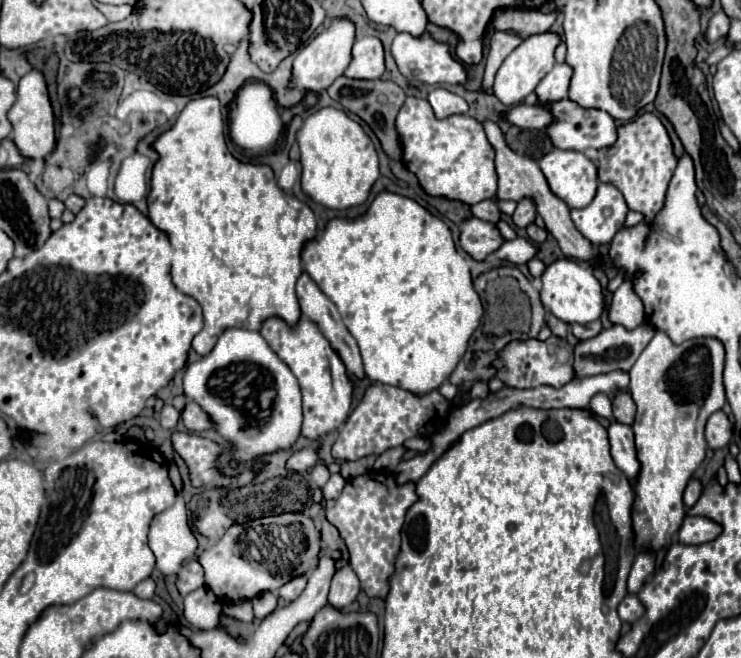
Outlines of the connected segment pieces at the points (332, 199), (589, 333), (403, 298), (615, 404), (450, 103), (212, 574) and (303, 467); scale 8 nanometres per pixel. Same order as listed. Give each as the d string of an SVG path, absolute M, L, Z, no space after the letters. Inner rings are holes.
M322 108L310 114L298 130L302 190L318 204L332 210L346 210L368 200L372 184L378 180L378 154L372 140L364 134L358 122L348 118L342 110Z
M600 320L590 322L590 324L572 324L572 332L578 340L588 340L602 332L602 324L600 324Z
M392 192L378 194L374 198L374 202L370 204L368 212L362 218L358 218L358 220L344 220L344 218L330 220L328 226L326 226L326 230L316 240L310 240L304 246L302 262L304 262L304 268L306 268L308 276L336 304L336 308L338 308L338 312L342 316L346 328L356 338L356 342L360 346L360 352L362 352L366 376L372 382L382 382L382 384L390 384L390 386L396 386L396 388L404 388L404 390L408 390L408 392L412 392L416 396L424 396L428 392L432 392L432 390L438 390L440 384L444 380L448 380L448 376L452 374L452 370L456 368L456 364L460 362L460 358L464 356L464 352L468 348L468 340L474 334L474 330L478 328L480 318L482 318L482 312L484 312L482 310L480 296L476 294L476 290L472 286L470 268L468 268L466 260L456 252L456 246L454 246L454 240L452 240L452 232L448 230L448 226L442 220L438 220L436 216L432 216L430 212L426 212L414 200L404 198L404 196L398 196L398 194L392 194Z
M620 392L614 400L612 400L612 408L614 408L614 420L620 424L634 424L634 414L636 414L636 404L632 400L630 394Z
M436 88L428 94L428 102L432 104L432 110L438 118L448 118L452 114L464 114L468 112L468 104L464 98L458 94L446 90L446 88Z
M284 512L244 524L232 524L218 542L198 556L198 562L206 572L206 586L212 588L220 600L252 600L256 594L276 592L288 580L316 568L320 544L320 530L308 514Z
M314 446L294 452L288 460L288 468L296 470L296 472L306 472L316 464L318 464L318 448L314 448Z

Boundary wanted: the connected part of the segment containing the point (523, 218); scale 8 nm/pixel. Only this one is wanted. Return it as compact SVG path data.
M522 198L518 202L518 208L516 208L514 216L512 216L514 224L518 228L526 228L528 224L534 222L534 218L536 218L536 204L534 204L534 200L532 198Z

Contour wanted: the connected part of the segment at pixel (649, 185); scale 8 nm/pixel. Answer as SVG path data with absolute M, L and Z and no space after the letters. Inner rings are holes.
M646 112L638 118L618 126L618 140L612 148L606 150L606 156L600 152L600 180L612 182L624 194L630 210L642 212L646 222L652 222L656 214L664 208L664 198L668 190L668 182L676 170L678 158L672 152L672 142L668 138L662 122Z

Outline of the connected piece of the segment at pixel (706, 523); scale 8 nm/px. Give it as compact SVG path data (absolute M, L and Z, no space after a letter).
M686 516L678 532L682 544L706 544L720 536L722 528L718 522L704 516Z

